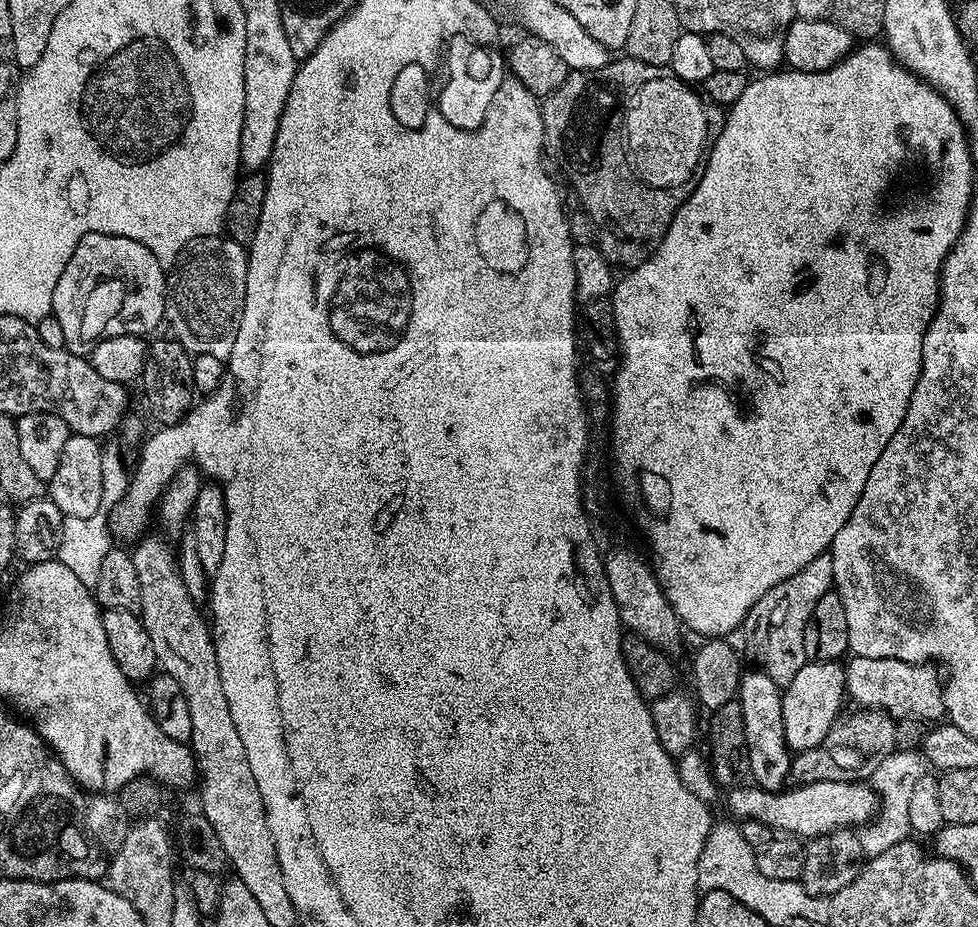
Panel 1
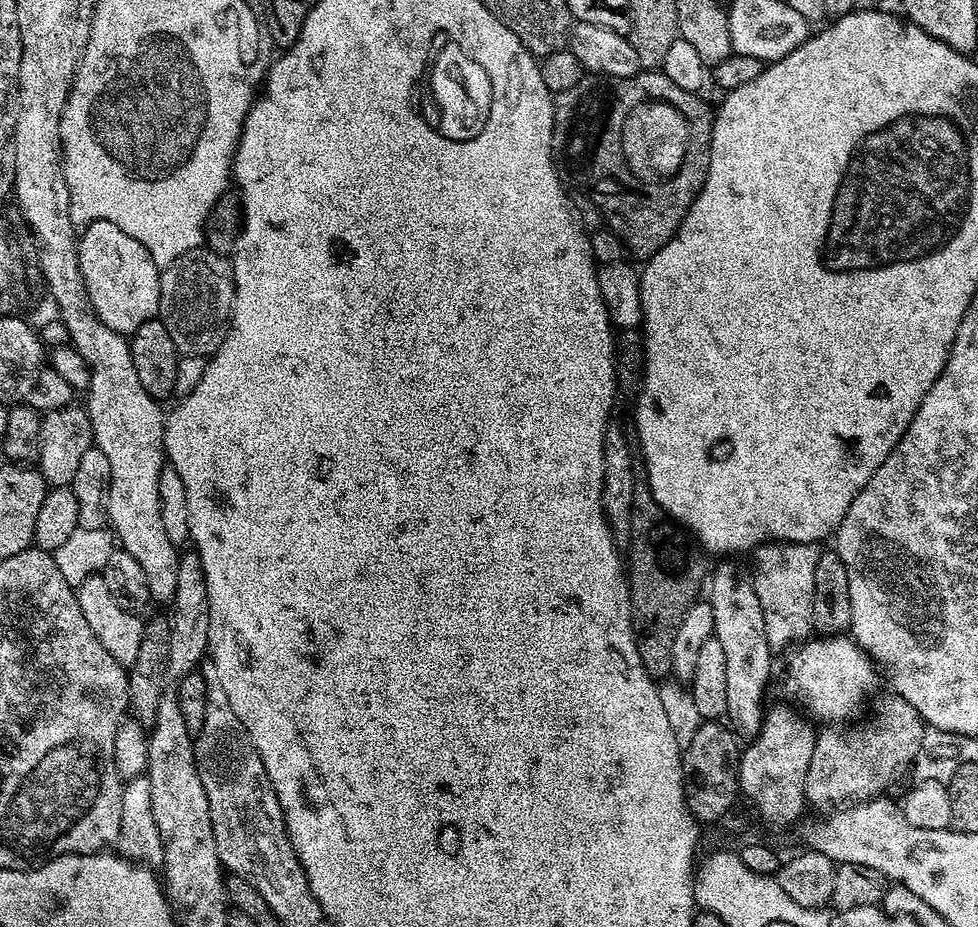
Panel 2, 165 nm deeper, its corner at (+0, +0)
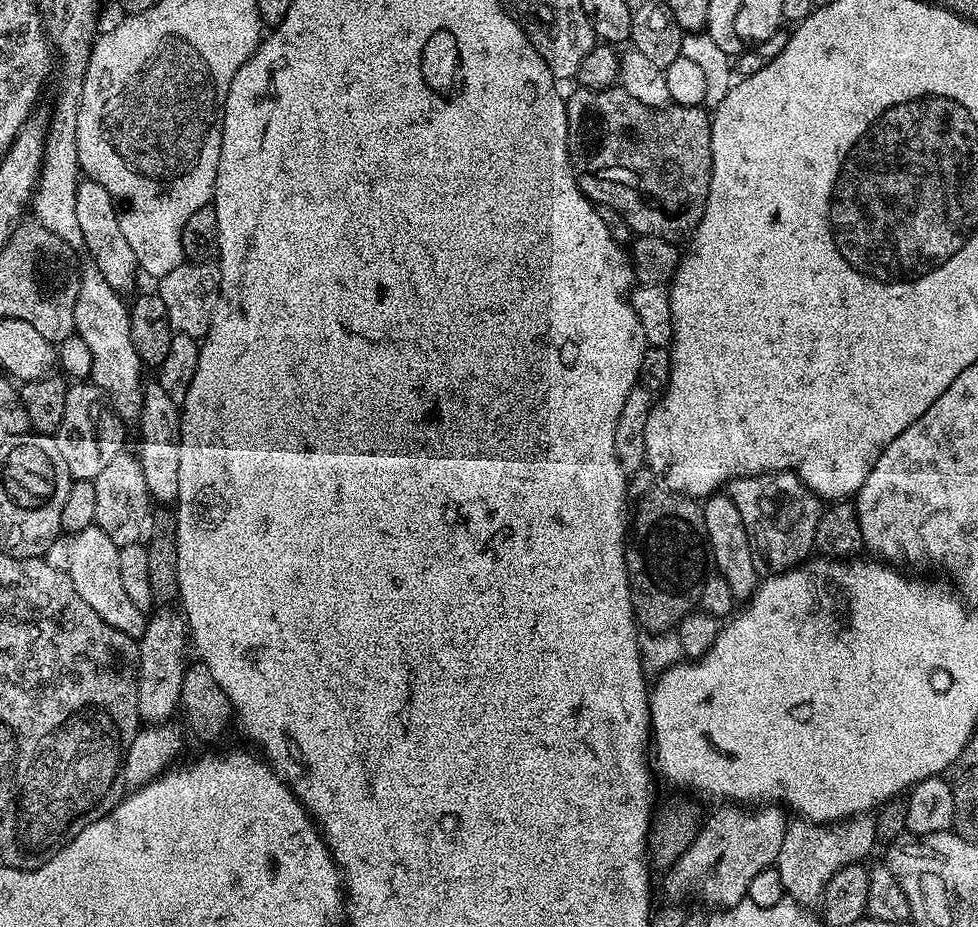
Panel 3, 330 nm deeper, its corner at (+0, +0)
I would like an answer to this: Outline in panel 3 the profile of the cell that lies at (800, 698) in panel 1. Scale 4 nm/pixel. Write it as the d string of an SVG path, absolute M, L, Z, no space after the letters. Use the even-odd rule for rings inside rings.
M720 806L717 808L720 809L718 809L708 821L705 819L703 823L699 825L699 832L694 838L693 844L689 846L689 849L686 850L680 858L678 858L676 864L671 867L670 875L672 875L673 882L676 883L682 891L693 892L698 899L705 900L705 902L709 904L709 909L723 910L726 908L733 908L738 901L745 899L748 894L750 882L754 879L754 877L757 876L762 870L766 870L767 868L775 865L776 859L778 858L778 850L782 850L782 838L786 834L790 820L789 817L784 817L784 815L786 815L785 809L780 806L760 806L755 810L748 806Z

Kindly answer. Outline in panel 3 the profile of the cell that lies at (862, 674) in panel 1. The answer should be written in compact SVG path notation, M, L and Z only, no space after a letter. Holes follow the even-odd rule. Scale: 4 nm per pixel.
M861 814L827 826L803 818L793 819L782 838L782 850L778 850L774 865L782 878L785 893L797 904L819 905L824 899L830 878L838 874L838 870L867 861L867 856L876 844L874 817L872 814Z

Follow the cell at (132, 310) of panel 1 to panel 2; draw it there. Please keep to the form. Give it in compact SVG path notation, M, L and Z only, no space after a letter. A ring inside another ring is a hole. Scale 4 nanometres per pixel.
M99 220L79 233L76 253L88 307L110 330L131 334L142 326L142 322L159 313L161 269L157 268L154 258L150 258L150 250L146 250L142 242L118 230L114 222Z

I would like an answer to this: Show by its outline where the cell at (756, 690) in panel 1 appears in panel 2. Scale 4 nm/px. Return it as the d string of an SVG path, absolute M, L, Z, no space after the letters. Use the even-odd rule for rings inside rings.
M720 562L713 572L711 569L706 601L713 610L714 639L726 653L726 720L741 737L755 738L764 725L764 691L772 676L774 650L768 645L766 622L762 618L762 606L758 606L758 596L754 594L751 575L736 564L724 563L728 562Z

